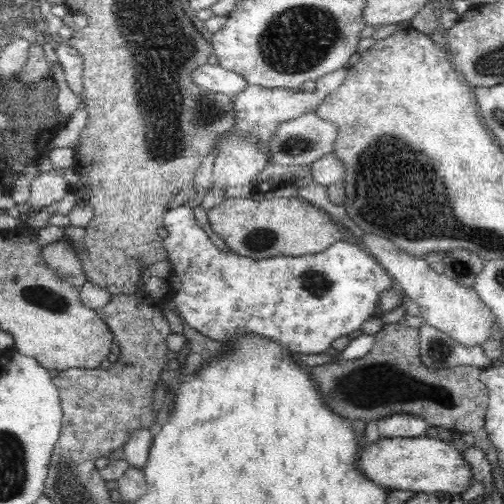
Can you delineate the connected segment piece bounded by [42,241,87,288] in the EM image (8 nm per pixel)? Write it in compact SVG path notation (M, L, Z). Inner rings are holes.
M52 242L42 250L42 253L46 254L46 262L50 262L50 269L57 275L66 277L66 281L72 286L80 288L87 281L82 263L74 256L70 246L66 250L66 242Z

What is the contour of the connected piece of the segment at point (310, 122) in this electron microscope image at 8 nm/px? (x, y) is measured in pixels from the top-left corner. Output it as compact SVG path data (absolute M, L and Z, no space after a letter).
M304 114L278 126L278 131L269 142L267 153L269 162L282 166L310 165L311 162L334 153L334 141L337 137L338 127L322 120L316 114Z

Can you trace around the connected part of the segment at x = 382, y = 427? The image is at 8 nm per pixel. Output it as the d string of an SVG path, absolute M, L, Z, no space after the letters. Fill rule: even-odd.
M396 414L378 422L379 436L382 438L418 438L428 428L429 424L416 414Z

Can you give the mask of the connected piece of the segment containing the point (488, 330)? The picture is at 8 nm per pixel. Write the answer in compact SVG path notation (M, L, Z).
M385 238L365 240L371 254L385 268L390 278L396 280L401 290L419 306L421 317L427 325L451 336L464 347L482 347L492 338L493 328L498 325L495 314L479 297L472 286L462 286L444 273L437 273L418 258L398 248Z

